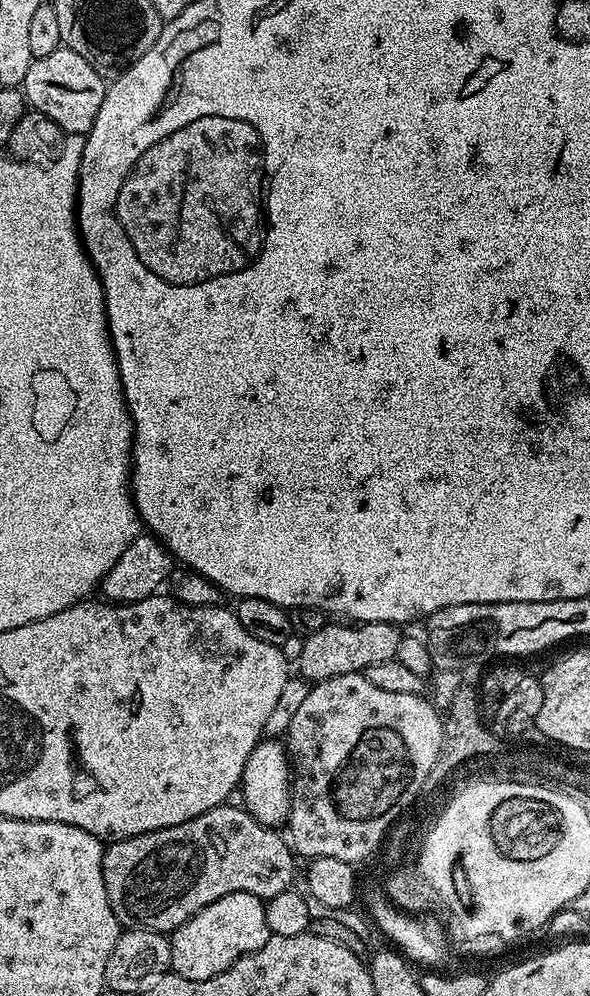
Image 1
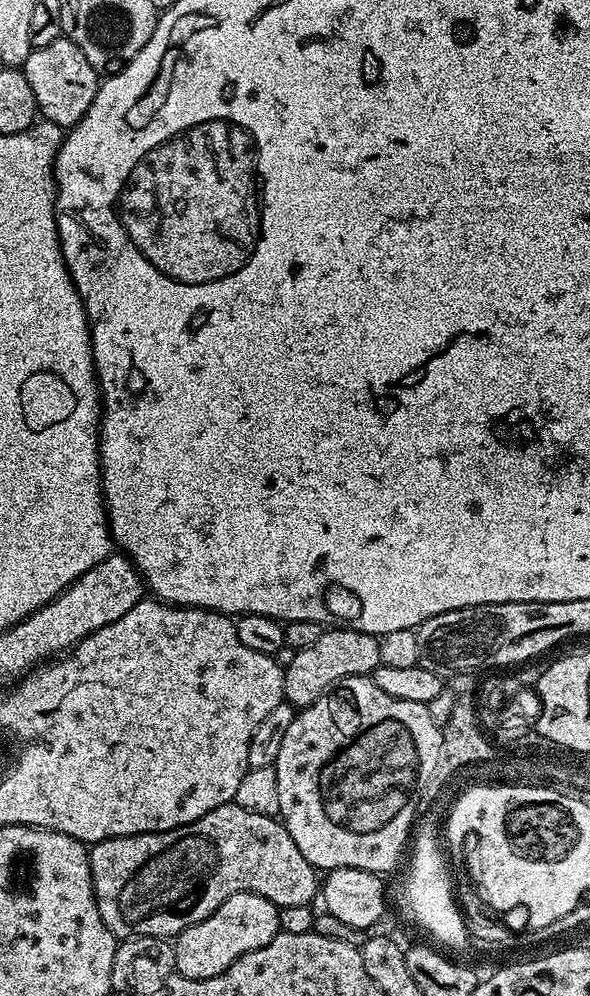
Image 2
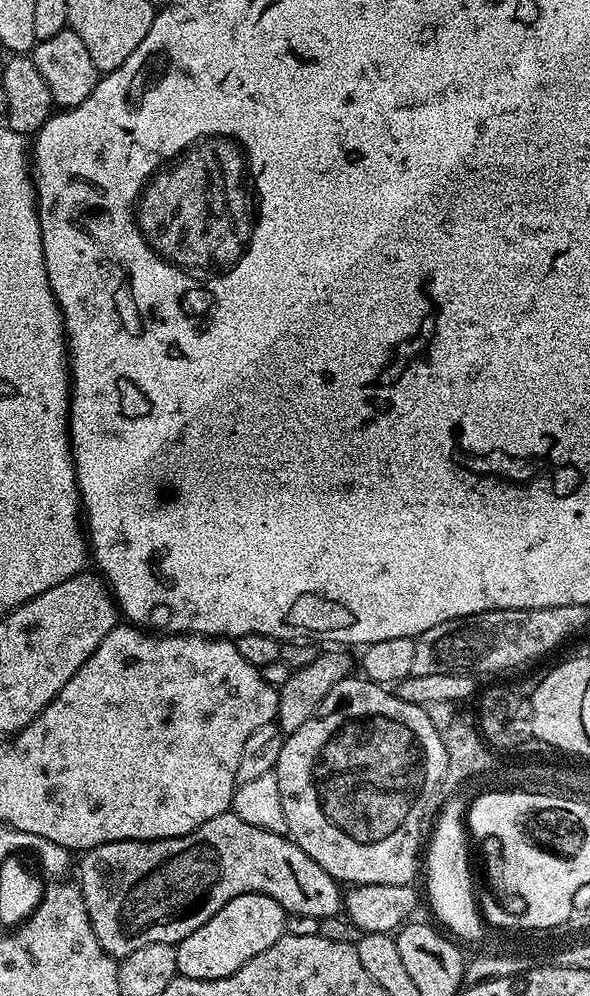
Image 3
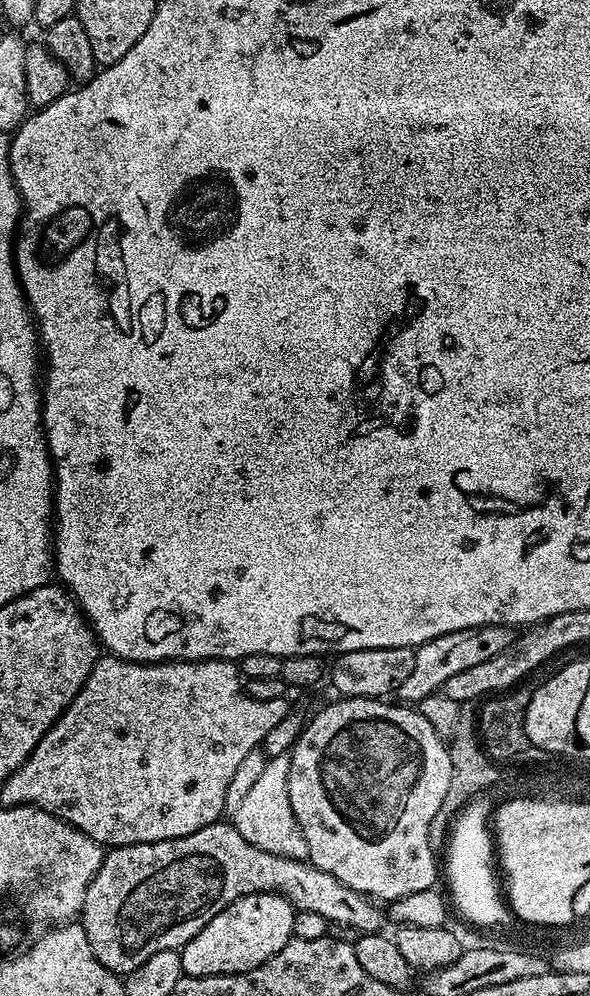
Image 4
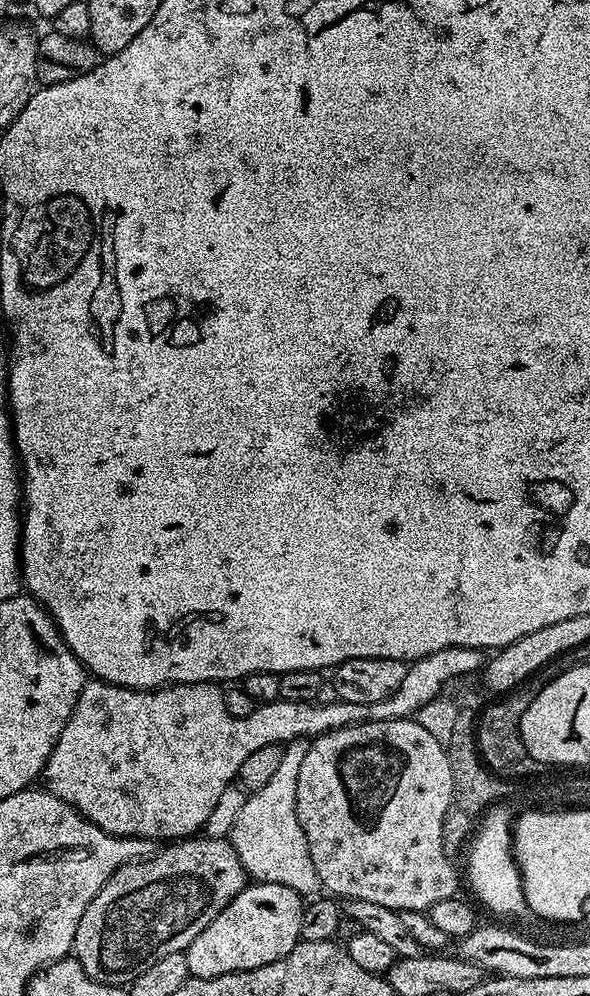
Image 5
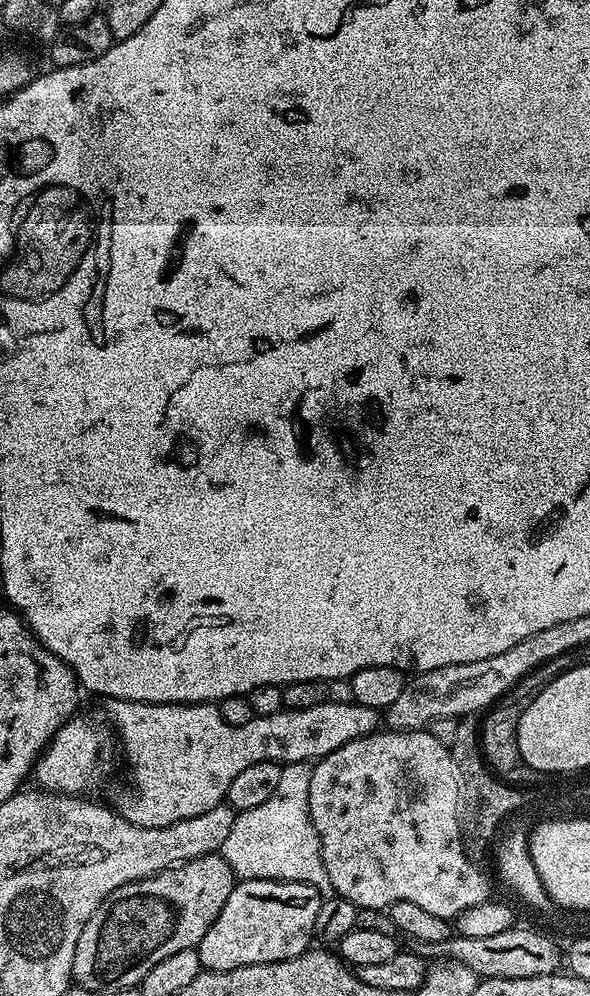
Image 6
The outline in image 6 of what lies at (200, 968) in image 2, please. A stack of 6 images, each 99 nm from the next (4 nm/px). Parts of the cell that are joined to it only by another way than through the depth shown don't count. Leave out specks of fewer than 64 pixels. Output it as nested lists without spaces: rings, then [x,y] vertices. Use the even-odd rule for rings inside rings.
[[[240,880],[233,887],[230,898],[226,898],[226,906],[222,906],[218,918],[214,918],[210,930],[206,930],[199,942],[201,969],[225,972],[255,964],[289,960],[309,951],[314,940],[314,918],[318,918],[321,899],[320,892],[309,884],[291,884],[285,880]]]

